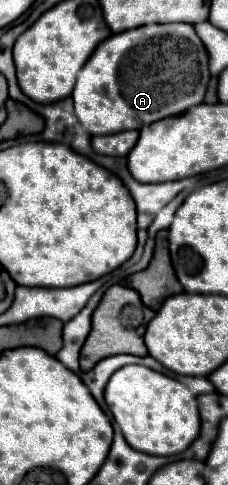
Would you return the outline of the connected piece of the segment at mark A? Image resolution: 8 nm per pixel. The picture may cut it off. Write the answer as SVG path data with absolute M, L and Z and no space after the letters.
M147 24L103 40L77 76L73 90L75 114L83 128L93 134L115 134L123 130L141 130L147 124L177 116L203 102L209 82L209 56L191 24Z

